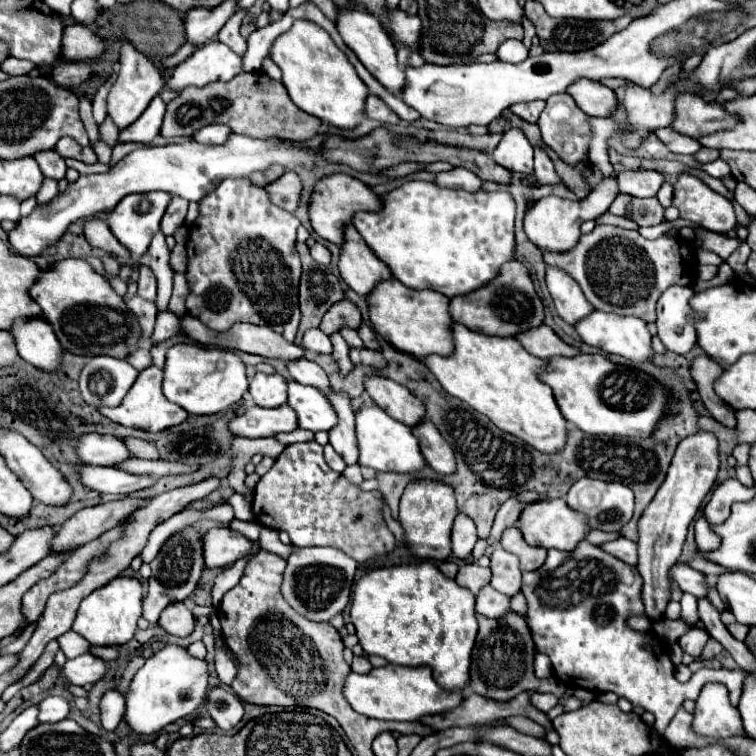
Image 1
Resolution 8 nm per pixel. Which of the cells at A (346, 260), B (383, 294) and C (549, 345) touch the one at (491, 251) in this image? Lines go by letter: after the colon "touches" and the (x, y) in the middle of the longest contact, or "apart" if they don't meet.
A: touches (371, 249)
B: touches (420, 289)
C: apart

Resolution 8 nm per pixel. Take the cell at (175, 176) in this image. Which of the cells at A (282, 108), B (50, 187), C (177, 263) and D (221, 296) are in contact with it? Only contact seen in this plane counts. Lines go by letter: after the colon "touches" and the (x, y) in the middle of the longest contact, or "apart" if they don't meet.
A: touches (259, 138)
B: touches (48, 201)
C: apart
D: touches (222, 181)

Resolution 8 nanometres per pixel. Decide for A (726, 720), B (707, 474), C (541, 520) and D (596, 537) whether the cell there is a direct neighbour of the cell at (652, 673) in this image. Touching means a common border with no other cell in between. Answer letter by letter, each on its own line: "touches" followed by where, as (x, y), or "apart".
A: touches (724, 688)
B: touches (641, 590)
C: touches (564, 551)
D: touches (592, 543)

